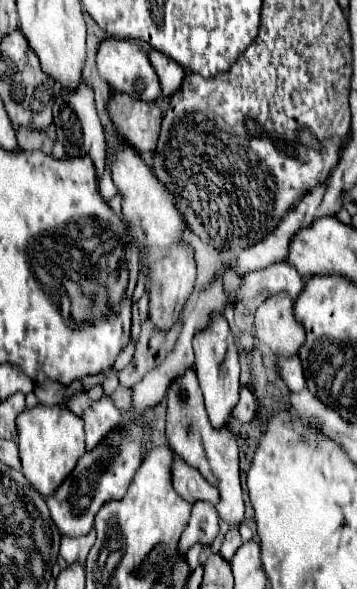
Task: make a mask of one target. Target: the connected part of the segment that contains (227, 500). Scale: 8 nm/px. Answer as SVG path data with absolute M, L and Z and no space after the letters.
M187 369L181 379L175 379L167 393L167 437L171 443L171 449L181 455L191 467L195 467L203 479L219 489L219 501L213 505L219 519L223 519L229 525L237 525L245 517L243 507L243 493L241 493L241 481L239 481L239 447L235 435L223 427L213 429L203 405L203 395L199 389L199 381L193 369Z

